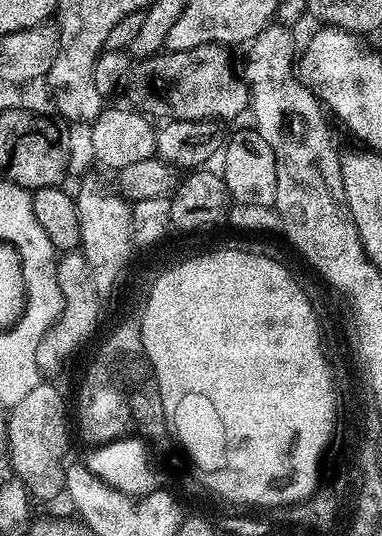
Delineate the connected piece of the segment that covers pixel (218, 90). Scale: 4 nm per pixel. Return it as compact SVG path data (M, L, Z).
M211 43L197 49L167 51L151 59L138 60L125 79L126 102L155 121L237 118L242 111L244 114L248 110L249 92L246 82L231 68L227 51L226 46Z

